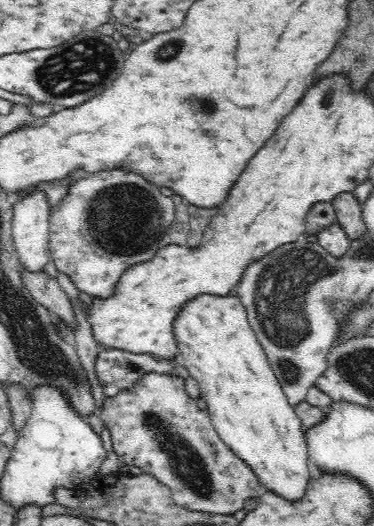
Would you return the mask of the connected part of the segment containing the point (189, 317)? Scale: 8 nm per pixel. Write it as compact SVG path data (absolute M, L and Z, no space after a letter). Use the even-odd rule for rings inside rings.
M197 295L180 308L173 323L181 365L190 371L193 381L201 386L201 398L207 403L207 412L211 414L211 420L223 441L229 445L229 449L233 449L249 463L249 470L254 473L260 485L288 501L303 499L308 491L308 483L312 480L308 473L305 429L294 407L291 407L279 378L273 372L271 362L264 353L264 347L260 345L239 298L230 295Z

